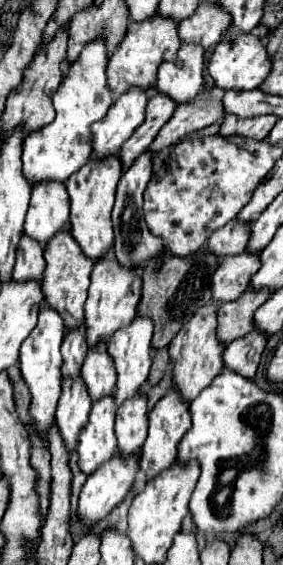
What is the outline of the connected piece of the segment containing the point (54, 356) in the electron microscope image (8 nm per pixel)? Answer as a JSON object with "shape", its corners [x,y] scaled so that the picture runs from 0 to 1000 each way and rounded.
{"shape":[[[155,540],[141,547],[134,575],[85,600],[85,607],[71,614],[71,657],[78,657],[78,667],[92,671],[106,696],[113,696],[106,738],[120,745],[120,756],[148,770],[163,770],[163,763],[191,749],[198,717],[205,717],[205,703],[212,703],[212,671],[219,671],[212,611],[219,611],[219,600],[226,600],[226,586],[233,586],[233,579],[219,575],[219,561],[205,561],[205,554],[191,554],[191,547],[177,547],[177,540]]]}

